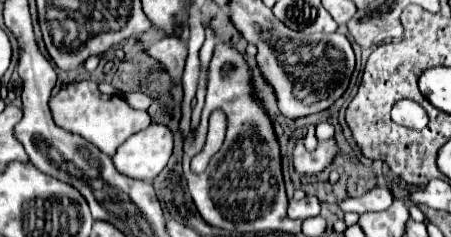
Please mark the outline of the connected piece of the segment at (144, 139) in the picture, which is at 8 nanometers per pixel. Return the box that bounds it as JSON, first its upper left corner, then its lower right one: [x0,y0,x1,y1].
[114,123,174,181]

